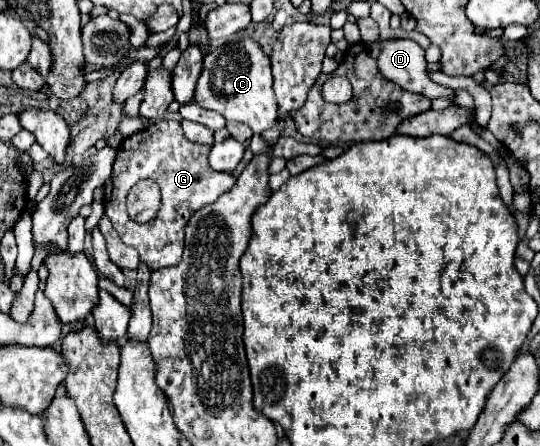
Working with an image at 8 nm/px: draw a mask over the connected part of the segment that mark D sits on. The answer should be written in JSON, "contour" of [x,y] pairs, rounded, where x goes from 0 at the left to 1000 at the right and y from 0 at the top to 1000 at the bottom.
{"contour":[[[700,87],[696,92],[700,110],[704,110],[704,123],[700,123],[700,159],[719,177],[719,182],[730,182],[733,191],[741,191],[744,200],[752,204],[763,204],[763,209],[778,209],[793,222],[811,222],[811,217],[830,217],[830,222],[841,222],[837,213],[837,200],[830,195],[819,195],[819,191],[807,191],[793,177],[789,168],[789,132],[785,132],[785,114],[781,105],[763,92],[763,87]]]}

